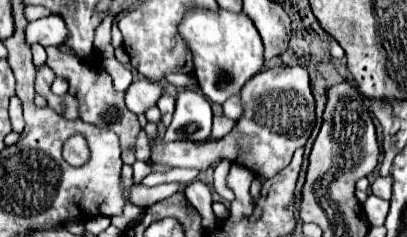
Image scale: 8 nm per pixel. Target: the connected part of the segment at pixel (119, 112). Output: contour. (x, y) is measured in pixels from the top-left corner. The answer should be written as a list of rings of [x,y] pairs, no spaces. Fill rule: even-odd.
[[[46,47],[48,53],[48,61],[46,65],[60,77],[66,77],[70,83],[70,93],[78,99],[80,103],[80,119],[86,123],[92,123],[96,127],[104,127],[114,131],[120,137],[120,145],[122,145],[122,161],[132,165],[136,161],[134,157],[134,143],[136,143],[136,135],[140,131],[140,123],[138,117],[134,113],[130,113],[130,109],[124,103],[124,93],[114,91],[112,87],[112,79],[106,71],[96,71],[90,69],[88,65],[84,65],[82,61],[78,61],[72,55],[66,55],[60,47]]]

